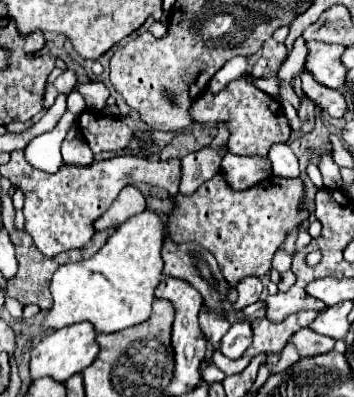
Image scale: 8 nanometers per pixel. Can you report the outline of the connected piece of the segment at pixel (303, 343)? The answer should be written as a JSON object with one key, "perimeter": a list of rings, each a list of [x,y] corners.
{"perimeter":[[[309,328],[299,330],[297,334],[293,334],[289,338],[289,344],[293,344],[299,352],[299,356],[315,356],[315,354],[323,354],[335,348],[335,340],[323,334],[317,334]]]}

